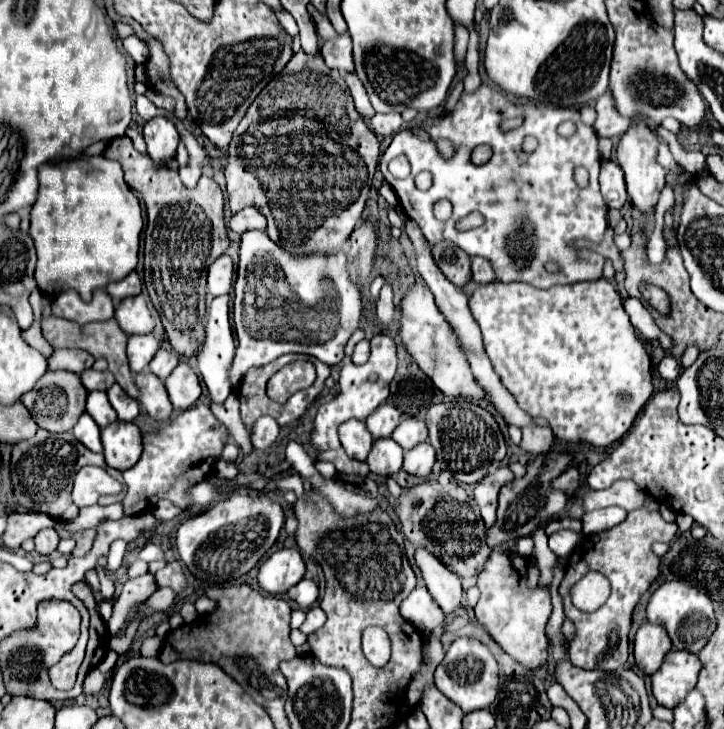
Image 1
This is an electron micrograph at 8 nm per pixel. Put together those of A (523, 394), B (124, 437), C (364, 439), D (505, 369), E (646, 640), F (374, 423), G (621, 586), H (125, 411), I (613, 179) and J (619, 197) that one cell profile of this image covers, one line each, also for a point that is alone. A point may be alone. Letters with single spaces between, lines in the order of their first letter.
A D
B
C
E
F
G
H
I J

